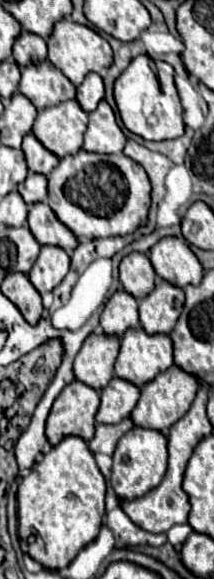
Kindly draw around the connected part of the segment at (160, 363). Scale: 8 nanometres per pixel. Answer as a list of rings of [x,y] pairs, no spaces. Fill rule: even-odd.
[[[131,328],[123,334],[121,350],[115,362],[119,378],[141,388],[171,366],[173,340],[167,334],[147,334],[143,328]]]

